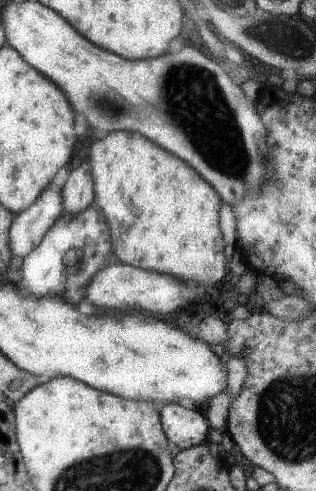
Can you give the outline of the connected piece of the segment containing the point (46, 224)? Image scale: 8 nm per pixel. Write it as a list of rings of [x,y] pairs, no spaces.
[[[48,186],[29,208],[16,214],[8,236],[10,258],[28,256],[62,212],[61,189]]]

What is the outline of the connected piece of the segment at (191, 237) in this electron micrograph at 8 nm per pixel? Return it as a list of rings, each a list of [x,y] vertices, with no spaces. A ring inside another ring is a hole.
[[[112,132],[96,140],[88,150],[93,177],[93,204],[101,211],[111,237],[111,250],[119,263],[169,275],[182,283],[195,282],[212,287],[228,272],[224,258],[225,243],[219,228],[222,204],[218,192],[186,162],[160,150],[137,133]]]

